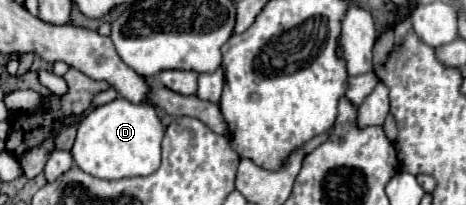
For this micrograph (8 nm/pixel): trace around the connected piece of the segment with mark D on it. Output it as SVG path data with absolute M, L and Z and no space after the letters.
M116 98L108 104L96 106L82 118L72 146L72 156L78 168L96 178L116 180L128 176L148 176L158 170L162 136L164 126L152 104L134 104L126 98Z

